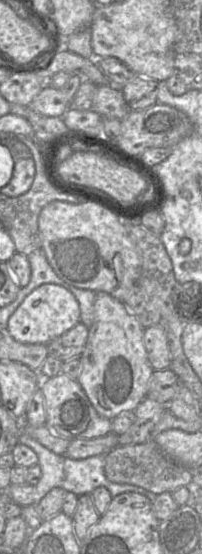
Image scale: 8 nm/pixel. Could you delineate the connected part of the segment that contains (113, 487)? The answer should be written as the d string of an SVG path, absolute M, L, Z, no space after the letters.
M21 432L18 442L32 449L38 457L38 466L41 469L41 477L35 485L39 496L45 495L53 488L61 488L67 492L76 494L77 496L90 495L96 488L107 488L113 497L124 493L138 493L146 496L151 501L154 501L159 494L152 493L142 487L131 484L118 484L109 481L104 472L105 457L97 455L85 459L71 459L64 455L57 455L43 446L41 443L33 439L30 435Z

